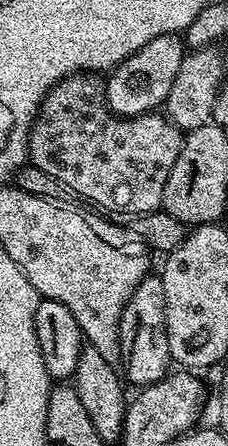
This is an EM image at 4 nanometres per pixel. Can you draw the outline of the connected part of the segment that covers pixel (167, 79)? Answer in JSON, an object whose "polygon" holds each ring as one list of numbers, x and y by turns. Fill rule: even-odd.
{"polygon":[[178,33,157,36,115,65,105,78,107,106,111,113,121,118,132,118,158,111,166,103,169,88,173,88,173,79,177,76,177,68,181,68,185,53,179,38,182,37]]}

